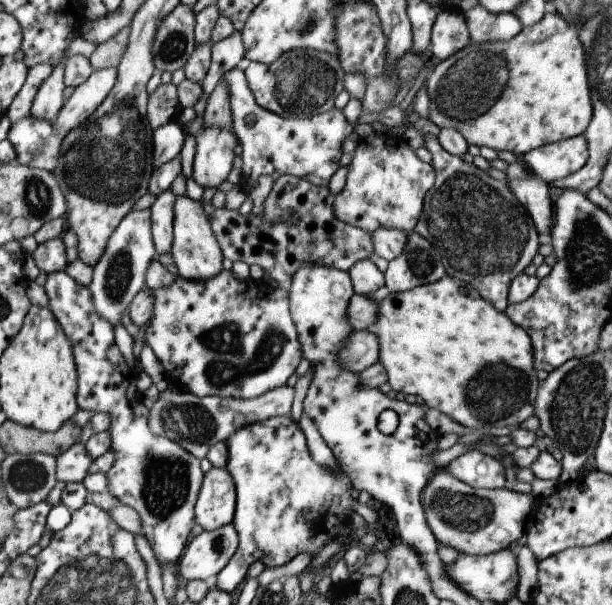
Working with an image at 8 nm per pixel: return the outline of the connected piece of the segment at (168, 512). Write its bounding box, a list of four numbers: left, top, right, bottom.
[43,271,204,568]

